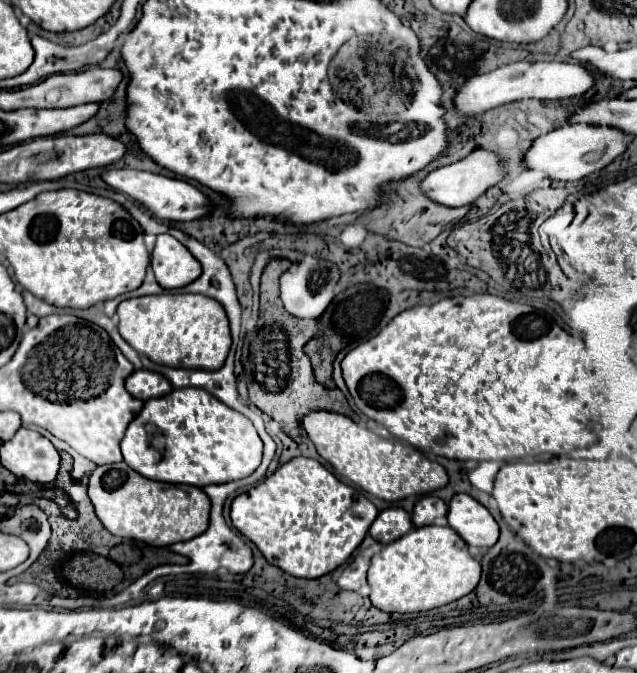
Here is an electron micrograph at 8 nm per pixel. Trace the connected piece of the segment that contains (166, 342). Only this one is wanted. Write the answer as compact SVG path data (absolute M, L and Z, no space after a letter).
M159 294L123 300L117 306L119 332L139 354L171 368L219 370L231 348L229 320L223 306L201 294Z

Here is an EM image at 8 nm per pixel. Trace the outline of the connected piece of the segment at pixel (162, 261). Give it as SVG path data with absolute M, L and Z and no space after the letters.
M161 234L151 254L151 268L163 288L183 288L201 276L199 260L171 234Z

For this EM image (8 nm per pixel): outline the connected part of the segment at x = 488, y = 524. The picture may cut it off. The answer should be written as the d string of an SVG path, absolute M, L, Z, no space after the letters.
M455 494L449 502L449 526L469 546L493 546L499 538L499 526L485 506L469 494Z

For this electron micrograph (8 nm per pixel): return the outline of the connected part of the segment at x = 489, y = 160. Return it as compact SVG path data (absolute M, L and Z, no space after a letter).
M475 150L467 158L455 162L455 164L447 164L447 166L431 170L421 180L419 190L427 198L431 198L433 202L439 202L443 206L463 206L463 204L475 202L483 192L487 192L487 188L495 186L501 178L503 178L503 168L501 168L499 156L493 152L487 152L487 150Z

